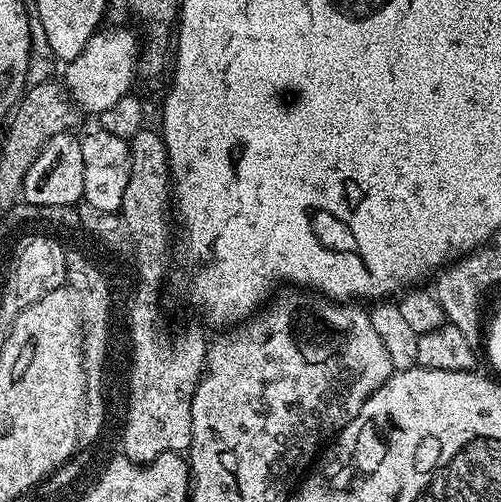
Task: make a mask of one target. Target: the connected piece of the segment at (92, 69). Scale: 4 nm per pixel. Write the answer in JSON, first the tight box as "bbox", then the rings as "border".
{"bbox":[63,29,142,113],"border":[[[101,29],[92,36],[92,40],[78,53],[78,57],[67,60],[63,86],[68,98],[81,112],[99,113],[110,109],[122,96],[133,90],[132,82],[138,79],[138,60],[142,47],[136,44],[136,35],[132,31],[107,31]]]}

